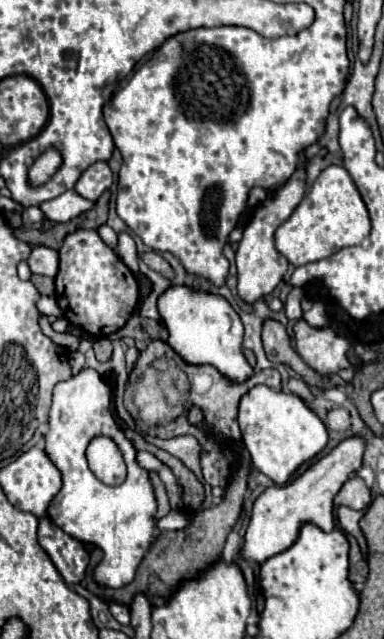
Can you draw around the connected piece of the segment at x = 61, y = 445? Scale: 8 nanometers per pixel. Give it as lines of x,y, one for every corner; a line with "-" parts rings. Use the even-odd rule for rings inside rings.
83,367
71,379
57,383
53,391
53,405
49,409
45,453
63,475
63,487
49,505
51,521
73,539
95,543
103,549
103,561
93,572
97,583
115,589
127,585
133,581
139,561
155,541
157,503
149,471
135,461
135,445
125,437
123,427
113,415
113,391
95,369
-
93,435
107,435
119,445
127,463
127,479
121,485
109,487
101,483
87,467
85,449

